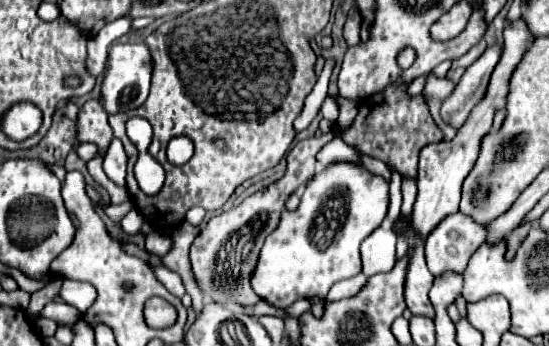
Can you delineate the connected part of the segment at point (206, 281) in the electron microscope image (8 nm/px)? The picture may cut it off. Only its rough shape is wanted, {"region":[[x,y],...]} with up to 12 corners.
{"region":[[331,133],[297,141],[279,181],[205,223],[191,245],[197,283],[219,303],[249,285],[287,195],[313,177]]}

